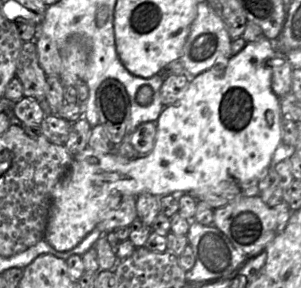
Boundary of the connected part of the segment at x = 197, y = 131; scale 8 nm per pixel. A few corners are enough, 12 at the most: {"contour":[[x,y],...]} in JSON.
{"contour":[[265,36],[190,77],[127,162],[90,147],[44,240],[76,247],[124,197],[237,183],[283,143]]}

